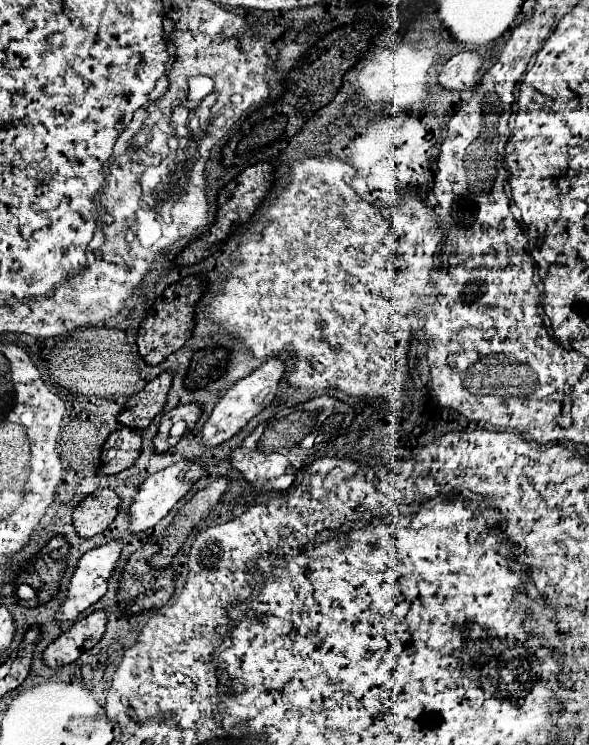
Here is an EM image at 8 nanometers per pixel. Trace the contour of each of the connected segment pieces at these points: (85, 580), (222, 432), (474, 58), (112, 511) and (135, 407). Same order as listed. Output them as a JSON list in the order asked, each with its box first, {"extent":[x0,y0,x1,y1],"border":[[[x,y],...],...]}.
[{"extent":[59,539,123,619],"border":[[[113,539],[97,549],[87,551],[81,557],[69,583],[69,595],[59,609],[59,619],[77,619],[81,611],[91,607],[105,595],[109,579],[119,563],[121,551],[123,543],[119,539]]]},{"extent":[203,357,285,445],"border":[[[269,357],[261,367],[257,367],[251,375],[239,379],[229,391],[225,391],[225,395],[219,399],[219,403],[215,405],[215,409],[211,411],[205,427],[203,427],[203,441],[205,445],[219,445],[227,439],[231,439],[235,433],[239,433],[245,423],[255,417],[257,413],[261,413],[275,397],[279,381],[285,373],[285,363],[279,357]]]},{"extent":[439,51,485,91],"border":[[[463,51],[451,57],[439,73],[439,85],[453,91],[471,89],[481,77],[485,59],[477,51]]]},{"extent":[73,487,121,537],"border":[[[111,487],[97,489],[87,495],[73,513],[73,525],[77,535],[93,537],[97,533],[103,533],[117,517],[119,505],[121,497]]]},{"extent":[119,371,173,429],"border":[[[165,371],[161,375],[157,375],[153,381],[149,381],[145,385],[145,389],[137,395],[133,395],[125,409],[119,413],[119,421],[123,421],[123,425],[133,427],[133,429],[145,429],[153,417],[163,411],[165,403],[167,403],[167,395],[171,389],[171,381],[173,381],[173,371]]]}]

